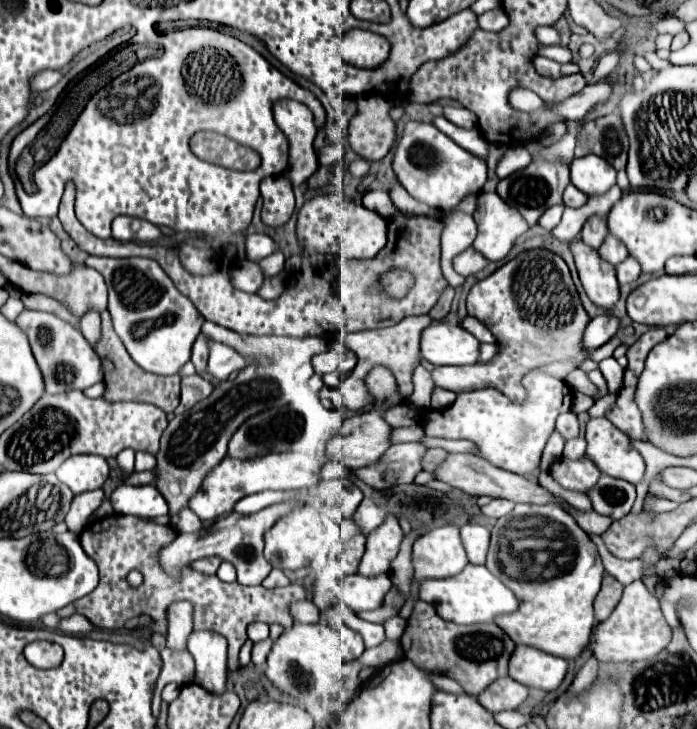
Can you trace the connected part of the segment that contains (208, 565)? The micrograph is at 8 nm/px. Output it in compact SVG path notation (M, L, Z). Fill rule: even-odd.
M208 557L208 559L200 559L200 561L196 561L192 567L198 569L200 573L210 573L210 575L214 575L214 573L218 571L220 563L222 563L220 557Z

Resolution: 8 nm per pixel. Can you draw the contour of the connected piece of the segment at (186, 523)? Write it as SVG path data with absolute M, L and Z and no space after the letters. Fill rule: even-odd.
M184 507L180 513L170 515L170 517L172 517L172 527L178 533L196 533L202 529L202 521L188 507Z

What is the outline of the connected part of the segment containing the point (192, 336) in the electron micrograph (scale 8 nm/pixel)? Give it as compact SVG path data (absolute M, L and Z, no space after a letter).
M88 257L84 263L96 269L108 285L108 311L130 357L148 373L178 373L178 369L190 361L190 349L200 335L200 325L204 323L204 317L200 317L192 301L178 293L172 279L152 259Z

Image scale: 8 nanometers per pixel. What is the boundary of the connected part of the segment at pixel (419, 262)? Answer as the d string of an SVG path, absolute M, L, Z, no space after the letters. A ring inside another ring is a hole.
M402 211L392 213L392 217L386 217L386 221L388 221L388 243L374 259L366 261L366 281L378 281L378 277L382 273L400 267L400 269L408 269L414 273L416 285L400 301L386 299L376 289L374 291L376 299L366 301L366 329L390 327L390 325L396 325L404 317L428 313L428 309L432 309L432 305L436 305L440 293L448 287L448 283L442 275L442 269L440 269L440 235L444 229L444 221L438 217L404 215Z

